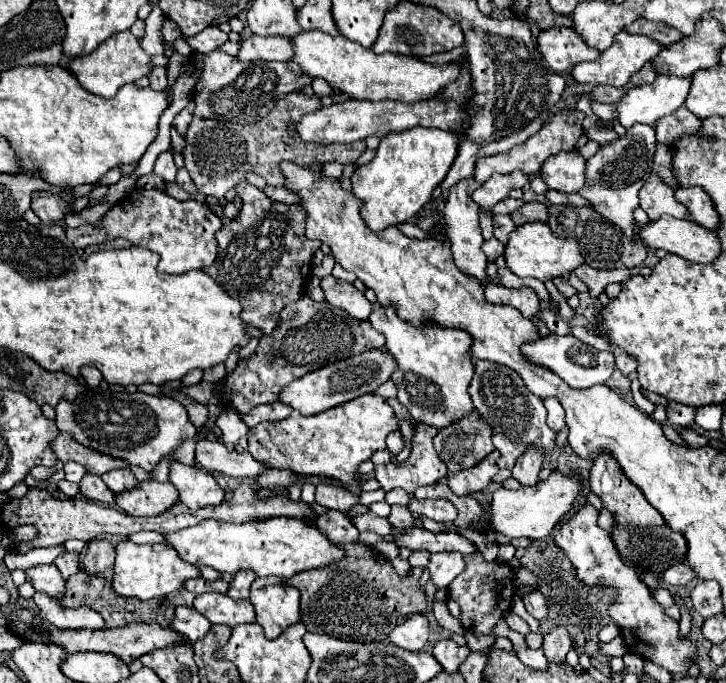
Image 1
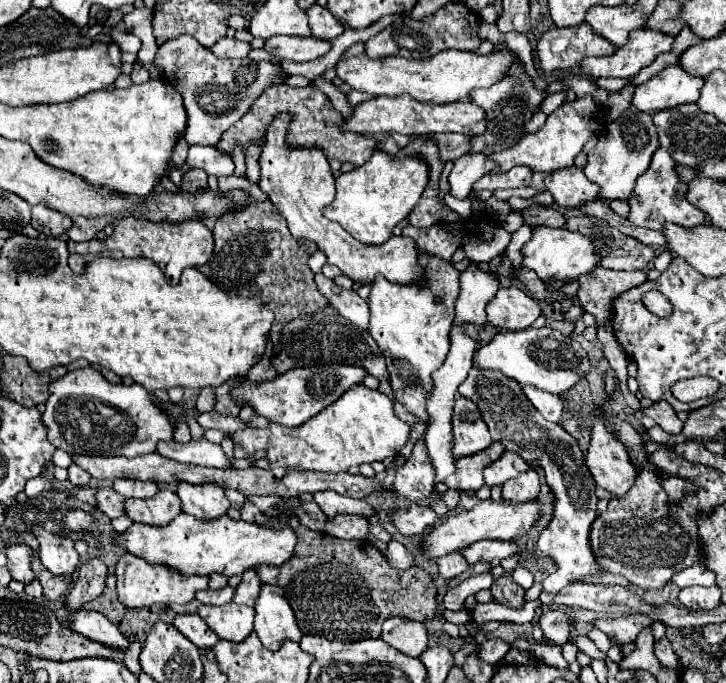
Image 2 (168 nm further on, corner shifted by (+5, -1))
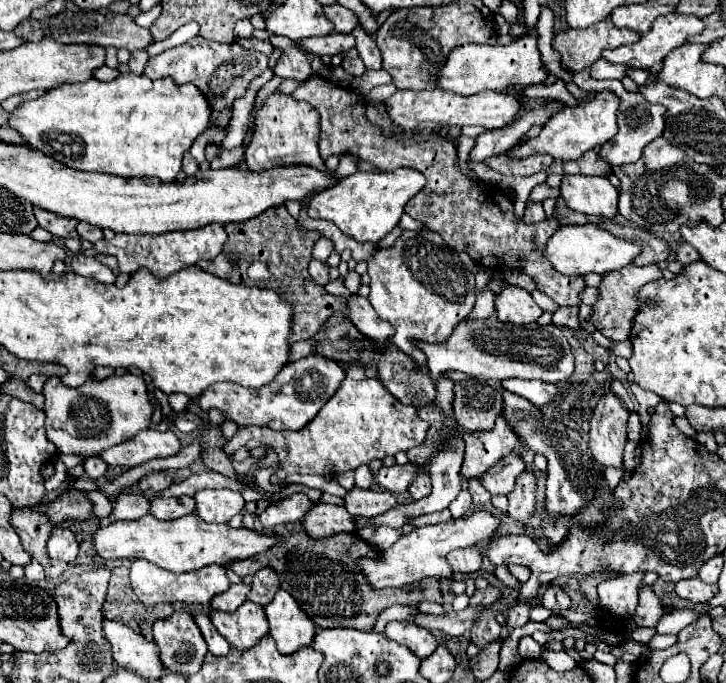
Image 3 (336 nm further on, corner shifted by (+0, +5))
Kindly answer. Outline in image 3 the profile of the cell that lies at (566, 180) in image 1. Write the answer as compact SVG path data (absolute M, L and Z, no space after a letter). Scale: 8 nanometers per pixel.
M571 176L561 182L561 198L571 210L587 216L613 218L617 214L617 188L605 176Z

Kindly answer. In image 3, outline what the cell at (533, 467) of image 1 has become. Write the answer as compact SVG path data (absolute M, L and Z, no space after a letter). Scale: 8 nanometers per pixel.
M521 472L515 484L515 490L507 496L509 498L509 518L517 522L525 522L535 514L535 476L531 472Z

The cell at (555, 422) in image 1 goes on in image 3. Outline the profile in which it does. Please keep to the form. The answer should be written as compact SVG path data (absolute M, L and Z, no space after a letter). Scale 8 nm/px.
M507 378L501 382L505 390L533 402L535 406L545 406L557 400L557 392L565 392L567 386L555 386L541 380L523 380L523 378Z

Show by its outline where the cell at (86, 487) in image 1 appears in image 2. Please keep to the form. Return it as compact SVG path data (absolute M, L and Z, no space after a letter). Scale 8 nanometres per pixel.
M96 488L96 506L108 518L118 518L124 514L124 496L116 494L112 488Z

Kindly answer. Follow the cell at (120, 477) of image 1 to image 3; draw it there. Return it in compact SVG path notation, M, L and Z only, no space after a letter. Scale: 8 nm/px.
M151 472L141 478L141 490L165 490L175 482L167 472Z

